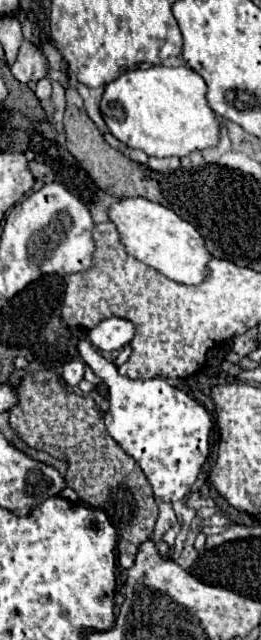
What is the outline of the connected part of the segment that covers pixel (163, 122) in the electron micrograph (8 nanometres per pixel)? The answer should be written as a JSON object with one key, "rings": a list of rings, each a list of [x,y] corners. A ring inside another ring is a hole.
{"rings":[[[153,66],[149,70],[125,72],[105,86],[101,114],[109,132],[129,148],[143,150],[147,156],[189,156],[195,150],[219,144],[219,122],[205,98],[207,86],[203,78],[187,66],[167,68]]]}

